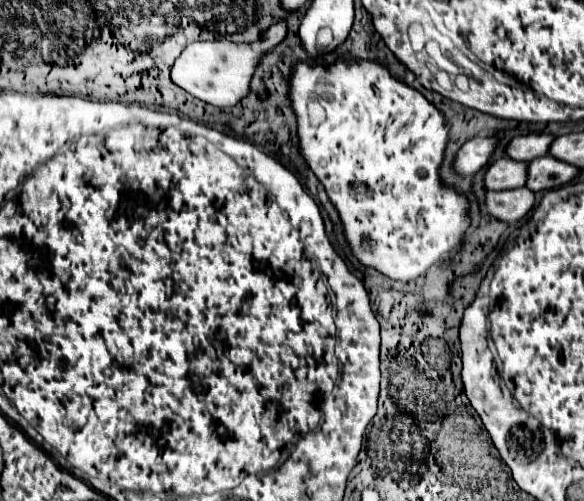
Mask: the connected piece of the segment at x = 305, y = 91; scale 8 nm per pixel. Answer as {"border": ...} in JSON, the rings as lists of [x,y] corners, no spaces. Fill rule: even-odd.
{"border":[[[337,60],[331,68],[297,62],[291,78],[291,102],[299,124],[301,154],[339,210],[345,236],[361,264],[373,266],[389,278],[409,282],[461,248],[463,234],[469,228],[469,204],[439,180],[449,130],[441,112],[423,94],[391,78],[387,70],[371,60]],[[311,100],[323,108],[321,118],[309,116]],[[355,186],[365,186],[365,194],[359,194]]]}

